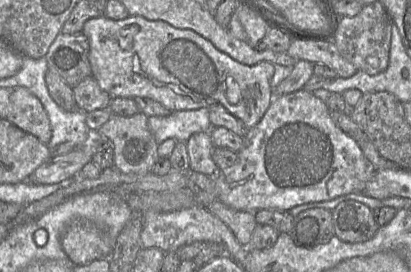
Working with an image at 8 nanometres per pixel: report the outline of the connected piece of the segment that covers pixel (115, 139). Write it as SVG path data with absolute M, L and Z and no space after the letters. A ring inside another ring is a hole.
M141 112L131 117L111 115L93 134L110 141L114 151L113 167L124 174L151 173L159 159L159 144L148 127L148 117Z

